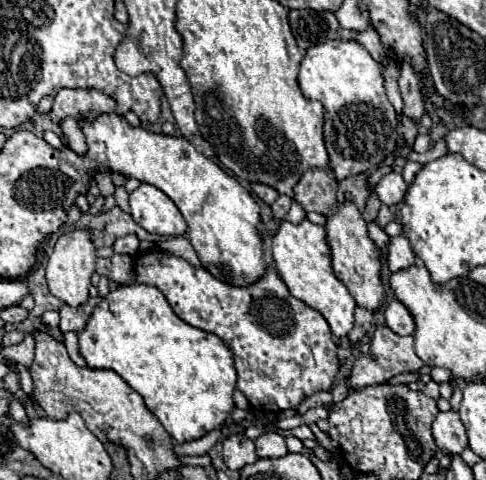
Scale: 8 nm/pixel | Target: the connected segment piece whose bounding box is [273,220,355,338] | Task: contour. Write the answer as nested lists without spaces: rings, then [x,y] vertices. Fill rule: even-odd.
[[[283,220],[273,236],[273,258],[275,258],[275,268],[281,280],[287,284],[289,292],[301,302],[305,302],[309,308],[321,312],[327,324],[331,326],[335,338],[347,336],[353,328],[355,300],[349,294],[347,286],[333,276],[329,246],[325,240],[325,228],[309,220],[303,220],[299,224],[291,224],[289,220]]]

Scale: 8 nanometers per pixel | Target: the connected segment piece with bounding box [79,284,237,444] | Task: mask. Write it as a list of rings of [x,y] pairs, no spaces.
[[[125,284],[113,288],[93,310],[85,330],[79,334],[79,350],[89,368],[115,370],[135,392],[139,392],[145,400],[145,406],[179,444],[197,440],[199,432],[211,432],[213,428],[219,428],[235,408],[233,390],[237,386],[237,370],[231,348],[219,336],[183,322],[155,286]]]

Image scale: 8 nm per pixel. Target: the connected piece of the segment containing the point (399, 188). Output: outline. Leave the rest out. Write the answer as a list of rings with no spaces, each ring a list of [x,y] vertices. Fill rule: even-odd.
[[[389,172],[385,174],[377,186],[375,186],[375,192],[379,196],[379,200],[385,204],[385,206],[395,206],[403,200],[405,196],[405,190],[407,190],[407,184],[403,180],[403,176],[399,172]]]

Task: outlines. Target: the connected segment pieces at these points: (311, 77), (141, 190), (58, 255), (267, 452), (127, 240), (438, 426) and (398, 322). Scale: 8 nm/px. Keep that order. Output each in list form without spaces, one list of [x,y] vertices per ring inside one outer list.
[[[327,40],[323,44],[311,46],[299,68],[299,88],[307,100],[317,100],[325,108],[325,124],[323,138],[329,154],[329,172],[337,182],[347,176],[361,174],[377,166],[387,154],[395,150],[397,144],[397,116],[391,102],[385,96],[381,64],[371,58],[371,54],[357,42],[349,40]]]
[[[141,184],[129,194],[131,216],[147,232],[161,236],[181,236],[187,232],[187,222],[167,194],[151,184]]]
[[[71,230],[63,234],[57,240],[55,250],[47,264],[47,284],[49,284],[51,294],[63,304],[69,304],[73,308],[83,306],[89,300],[89,286],[91,286],[93,272],[95,272],[95,246],[89,238],[89,232]]]
[[[267,430],[265,434],[261,434],[255,440],[255,446],[257,446],[257,456],[259,458],[281,458],[289,452],[287,444],[285,444],[285,438],[281,438],[275,430]]]
[[[123,236],[113,244],[113,252],[115,254],[127,254],[127,256],[135,256],[139,250],[139,240],[137,236]]]
[[[455,410],[439,412],[433,422],[433,438],[443,452],[463,452],[467,448],[467,434]]]
[[[391,300],[385,308],[385,324],[399,336],[407,336],[415,332],[415,322],[413,316],[409,314],[409,310],[399,302],[399,300]]]

